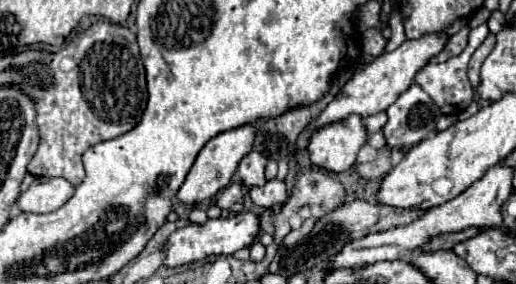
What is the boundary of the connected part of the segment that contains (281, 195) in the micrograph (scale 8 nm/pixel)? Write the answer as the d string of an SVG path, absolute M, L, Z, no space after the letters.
M269 180L265 182L265 186L251 186L249 196L257 206L273 208L273 206L281 206L287 200L287 188L279 180Z

